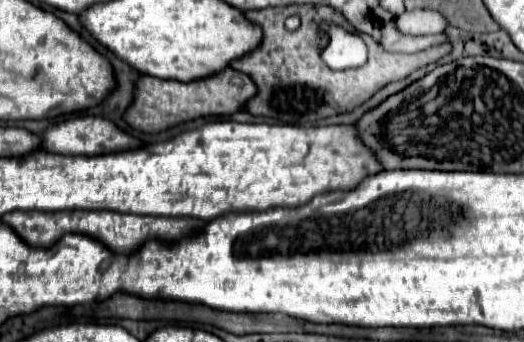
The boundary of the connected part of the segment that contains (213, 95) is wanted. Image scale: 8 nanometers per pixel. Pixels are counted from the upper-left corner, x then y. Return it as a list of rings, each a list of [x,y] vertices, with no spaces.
[[[224,68],[218,74],[194,80],[194,82],[178,82],[178,80],[160,80],[154,76],[140,76],[136,80],[134,100],[124,112],[124,122],[140,132],[160,132],[174,124],[208,116],[208,114],[234,114],[242,110],[244,102],[256,94],[254,82],[244,74],[232,68]]]

